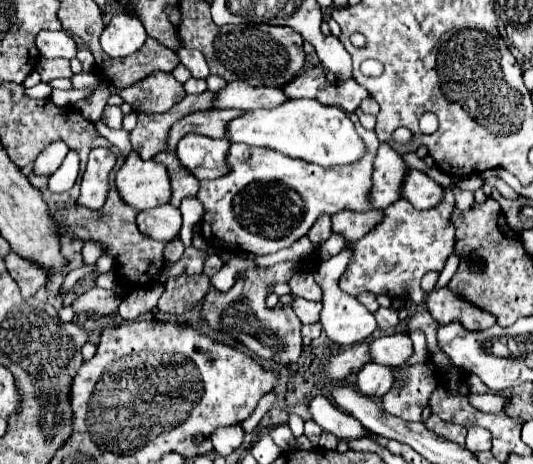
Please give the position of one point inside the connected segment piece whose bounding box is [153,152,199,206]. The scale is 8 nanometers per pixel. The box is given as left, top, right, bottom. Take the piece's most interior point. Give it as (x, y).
(183, 185)

